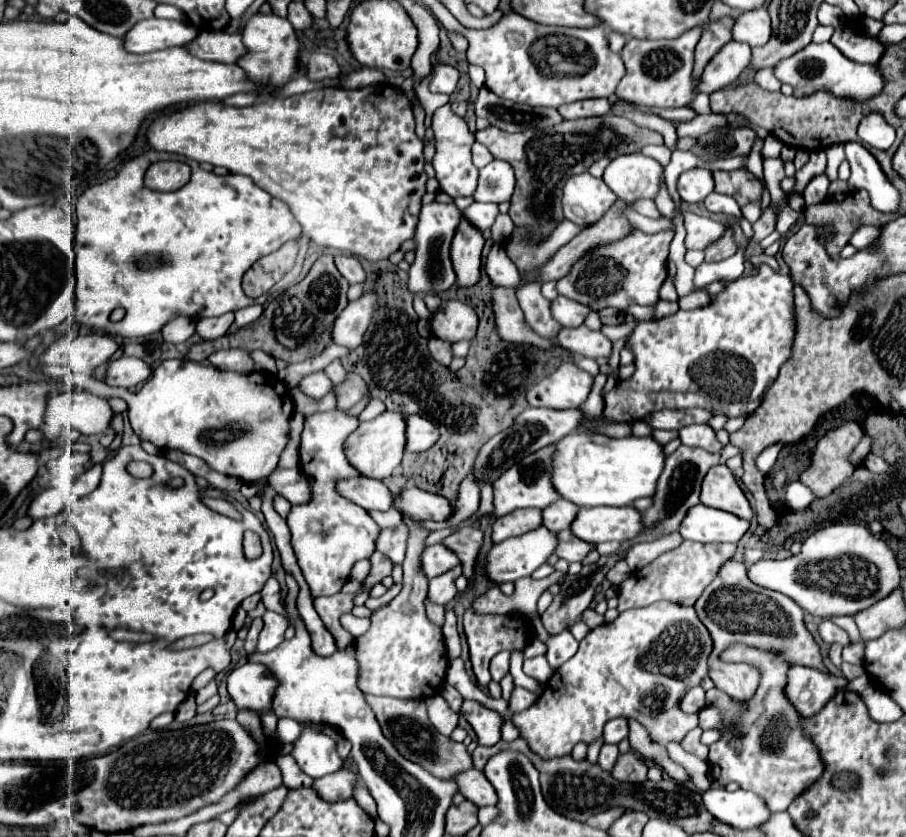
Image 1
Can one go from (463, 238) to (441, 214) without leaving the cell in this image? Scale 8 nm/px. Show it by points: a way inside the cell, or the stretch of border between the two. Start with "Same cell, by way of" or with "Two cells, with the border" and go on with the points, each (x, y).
Two cells, with the border (455, 283), (456, 273), (454, 273), (452, 260), (450, 259), (450, 245), (452, 244), (454, 233), (460, 224), (462, 214)

